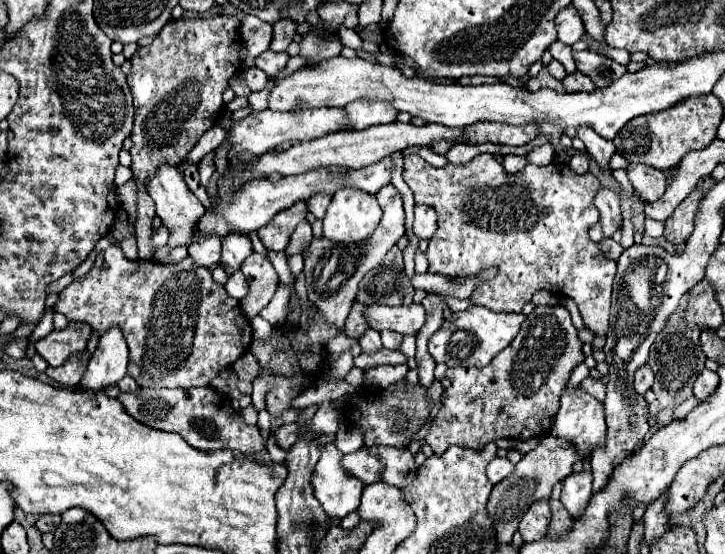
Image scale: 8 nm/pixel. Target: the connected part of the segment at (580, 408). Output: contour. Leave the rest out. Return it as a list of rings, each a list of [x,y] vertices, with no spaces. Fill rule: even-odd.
[[[580,389],[564,391],[550,435],[572,443],[582,453],[582,459],[588,461],[596,447],[604,447],[604,405]]]

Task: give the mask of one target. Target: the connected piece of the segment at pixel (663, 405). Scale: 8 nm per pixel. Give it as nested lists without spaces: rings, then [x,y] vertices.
[[[686,295],[682,299],[682,303],[678,305],[678,309],[668,317],[668,323],[666,323],[664,331],[660,333],[660,337],[654,341],[652,353],[648,359],[648,365],[656,375],[652,391],[656,393],[658,403],[660,403],[658,427],[670,423],[674,409],[692,395],[692,385],[694,385],[698,373],[704,369],[704,361],[706,361],[706,357],[700,349],[700,331],[684,325],[684,321],[682,321],[684,311],[686,311]]]

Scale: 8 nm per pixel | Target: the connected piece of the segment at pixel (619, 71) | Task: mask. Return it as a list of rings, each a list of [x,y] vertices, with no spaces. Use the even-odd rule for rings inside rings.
[[[590,49],[574,51],[572,55],[574,55],[578,71],[588,75],[596,87],[606,87],[626,73],[624,65],[620,65],[614,59],[608,59],[596,51],[590,51]]]

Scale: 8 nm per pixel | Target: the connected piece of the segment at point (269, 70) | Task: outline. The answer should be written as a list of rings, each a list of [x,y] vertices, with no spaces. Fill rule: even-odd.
[[[264,51],[260,57],[256,57],[254,65],[260,67],[268,77],[276,77],[280,69],[286,67],[290,55],[288,53],[274,53],[274,51]]]

